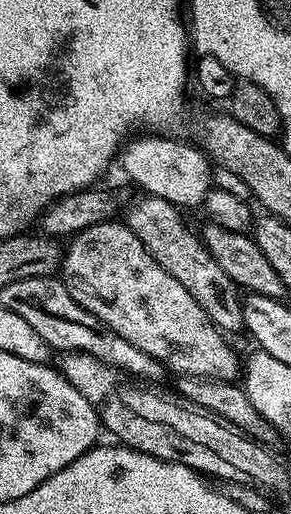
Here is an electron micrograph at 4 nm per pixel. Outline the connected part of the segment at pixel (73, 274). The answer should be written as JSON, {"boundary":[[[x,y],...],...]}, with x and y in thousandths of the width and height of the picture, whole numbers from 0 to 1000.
{"boundary":[[[378,428],[285,444],[234,471],[203,519],[230,568],[244,568],[251,582],[299,599],[299,607],[340,615],[340,623],[354,623],[381,646],[409,646],[436,669],[464,669],[464,677],[505,685],[505,693],[550,704],[570,722],[598,720],[591,726],[608,732],[639,728],[797,743],[814,735],[811,728],[832,726],[835,712],[825,702],[814,706],[811,685],[773,667],[777,652],[718,621],[711,607],[698,607],[670,576],[656,576],[656,568],[643,568],[643,560],[629,560],[629,553],[588,537],[588,529],[574,529],[512,496],[478,459],[464,459],[426,430]]]}

